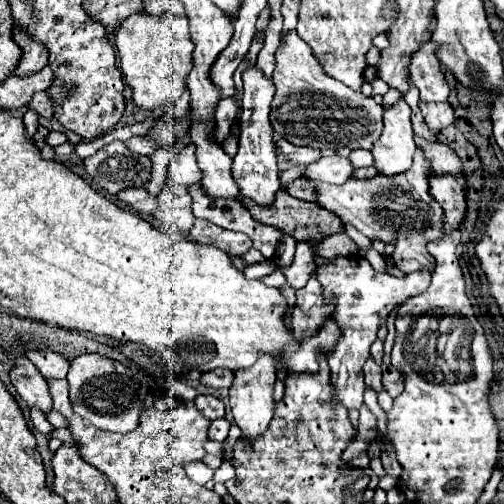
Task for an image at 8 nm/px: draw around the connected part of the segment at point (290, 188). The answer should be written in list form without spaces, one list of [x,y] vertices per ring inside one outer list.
[[[296,179],[296,181],[288,183],[288,185],[284,185],[284,189],[286,189],[292,197],[308,202],[317,202],[316,187],[312,187],[312,183],[310,183],[310,181]]]

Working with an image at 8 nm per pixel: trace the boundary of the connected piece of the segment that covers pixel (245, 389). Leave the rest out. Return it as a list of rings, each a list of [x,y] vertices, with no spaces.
[[[260,355],[260,359],[252,367],[234,371],[234,381],[230,387],[230,409],[244,437],[254,439],[256,435],[268,429],[268,423],[272,419],[272,407],[274,407],[274,399],[272,399],[274,381],[276,381],[276,371],[274,371],[272,355]]]

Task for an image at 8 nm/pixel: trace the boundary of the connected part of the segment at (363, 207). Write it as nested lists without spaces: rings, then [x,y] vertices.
[[[416,151],[412,167],[406,173],[394,177],[376,175],[368,181],[348,179],[344,185],[328,185],[314,181],[318,187],[318,203],[338,215],[344,223],[354,225],[362,235],[376,237],[384,243],[396,245],[392,259],[396,269],[402,273],[412,271],[432,271],[434,259],[426,253],[426,245],[438,237],[442,237],[442,209],[428,193],[430,179],[430,163],[424,159],[422,151]]]

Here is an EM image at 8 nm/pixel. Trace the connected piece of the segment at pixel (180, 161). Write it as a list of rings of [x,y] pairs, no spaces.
[[[188,145],[174,157],[174,161],[168,167],[170,185],[190,185],[190,183],[198,183],[202,179],[200,167],[194,157],[194,149],[196,149],[194,145]]]

